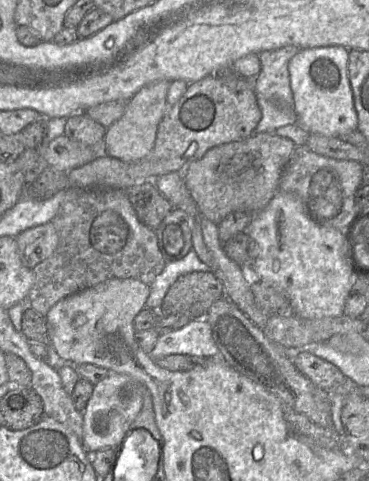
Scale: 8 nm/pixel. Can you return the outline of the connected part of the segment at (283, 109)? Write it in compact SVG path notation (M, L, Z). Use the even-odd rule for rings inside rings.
M285 46L276 50L260 52L260 72L252 80L258 106L261 111L261 119L254 133L272 132L281 126L297 124L297 115L293 103L293 94L290 86L288 64L291 58L301 49L296 46Z

